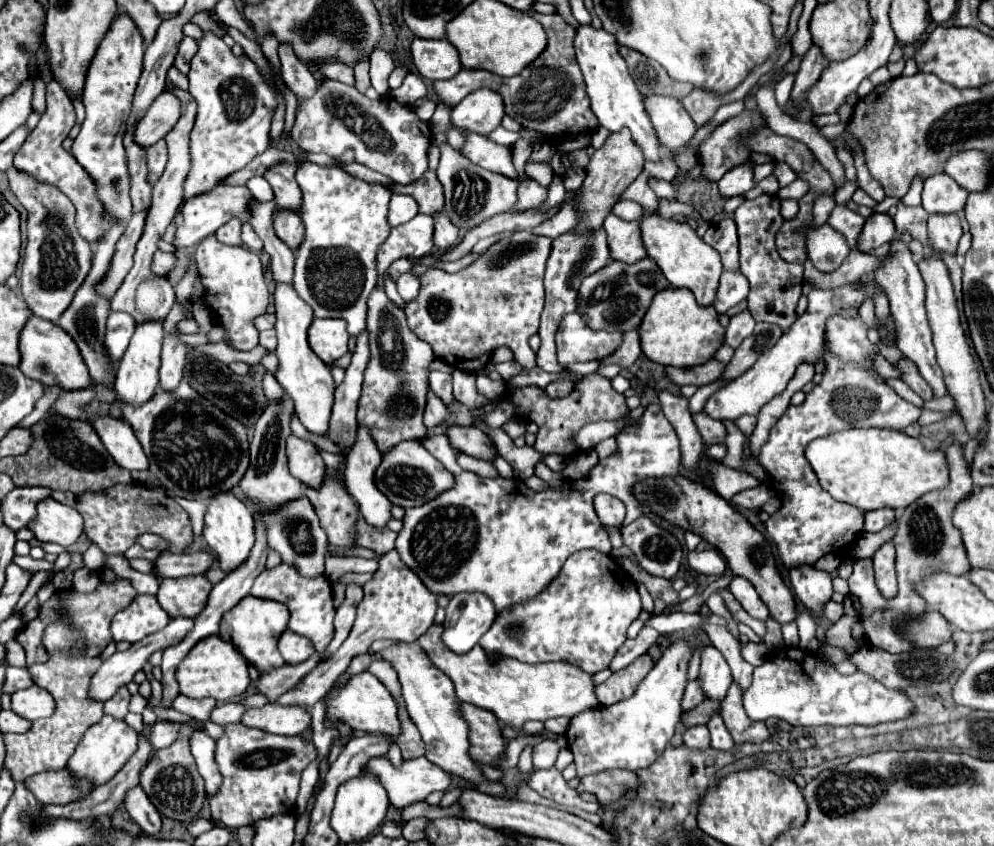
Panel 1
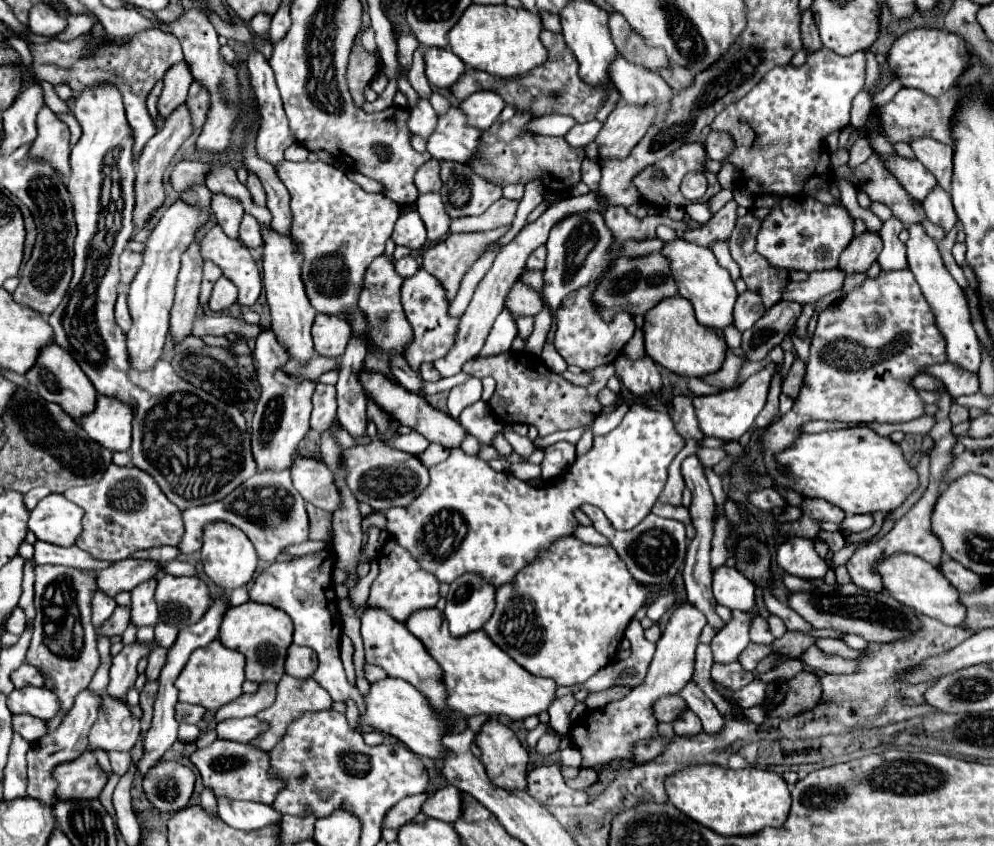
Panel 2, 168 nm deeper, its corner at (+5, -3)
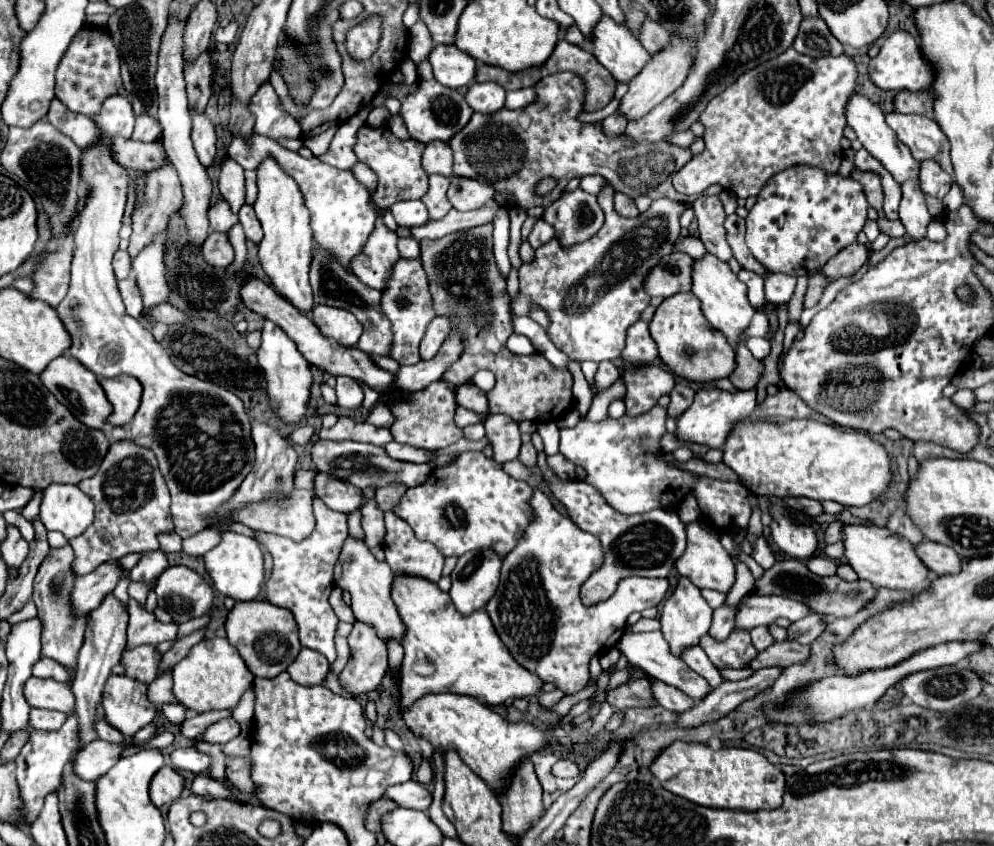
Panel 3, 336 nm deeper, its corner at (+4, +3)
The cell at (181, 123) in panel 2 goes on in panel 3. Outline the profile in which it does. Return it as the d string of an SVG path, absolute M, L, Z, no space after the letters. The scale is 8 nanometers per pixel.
M205 52L193 64L185 68L185 82L187 82L187 98L191 112L203 112L207 100L211 96L211 66L209 54Z

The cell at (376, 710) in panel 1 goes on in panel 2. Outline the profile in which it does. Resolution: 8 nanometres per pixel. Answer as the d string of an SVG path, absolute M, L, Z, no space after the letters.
M386 676L384 680L372 684L370 694L366 696L366 716L362 716L362 724L402 740L418 756L444 760L448 754L448 750L442 746L444 734L466 730L468 718L462 714L454 714L454 710L450 708L446 708L444 712L438 712L436 708L430 706L430 700L414 686L410 686L406 680Z

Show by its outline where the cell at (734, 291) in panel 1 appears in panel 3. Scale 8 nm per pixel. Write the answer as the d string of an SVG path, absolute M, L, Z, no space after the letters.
M699 196L693 202L693 210L699 222L699 238L703 240L707 252L713 252L723 262L733 258L733 252L727 244L725 232L725 210L719 196Z

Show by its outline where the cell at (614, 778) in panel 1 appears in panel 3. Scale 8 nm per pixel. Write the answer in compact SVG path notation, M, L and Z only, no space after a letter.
M559 760L555 766L553 766L553 774L555 776L559 776L559 778L575 778L575 776L579 776L581 772L579 772L579 766L577 764L573 764L571 760Z

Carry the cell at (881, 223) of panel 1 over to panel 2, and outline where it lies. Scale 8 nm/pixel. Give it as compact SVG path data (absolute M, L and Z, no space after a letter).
M864 232L862 236L856 236L850 246L842 252L838 268L846 270L846 274L854 272L866 272L878 258L882 250L882 240L878 234Z

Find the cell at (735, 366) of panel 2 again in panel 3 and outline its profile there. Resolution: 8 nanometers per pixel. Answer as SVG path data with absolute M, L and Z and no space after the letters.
M741 342L741 344L737 344L737 348L735 348L735 370L731 372L731 376L729 376L729 380L733 382L733 386L735 388L739 388L739 390L749 390L749 388L753 388L755 384L757 384L757 380L759 380L759 372L761 372L761 362L757 360L757 358L753 358L753 354L747 350L747 346L745 346L745 342Z

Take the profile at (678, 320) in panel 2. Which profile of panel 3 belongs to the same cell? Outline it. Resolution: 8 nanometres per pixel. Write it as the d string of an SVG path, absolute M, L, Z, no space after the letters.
M693 292L673 294L671 298L665 298L649 322L649 332L659 348L661 360L673 374L681 378L695 382L713 382L717 378L729 376L735 368L735 350L729 346L723 332L709 328L709 322L701 312L701 304Z

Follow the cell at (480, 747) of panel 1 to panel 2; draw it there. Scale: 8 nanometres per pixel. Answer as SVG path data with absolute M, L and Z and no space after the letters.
M496 720L486 722L476 738L476 744L482 750L480 760L494 786L508 792L526 790L528 750L518 742L508 726Z

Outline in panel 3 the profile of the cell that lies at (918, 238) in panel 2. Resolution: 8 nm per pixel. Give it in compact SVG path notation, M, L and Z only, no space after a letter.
M907 180L901 184L901 188L903 188L903 200L899 206L899 220L903 222L907 236L919 242L927 236L931 214L927 212L923 192L919 192L919 180Z

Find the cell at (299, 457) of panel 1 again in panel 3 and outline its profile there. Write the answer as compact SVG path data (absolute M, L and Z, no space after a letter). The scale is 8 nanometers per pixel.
M325 472L315 474L313 492L319 500L323 500L327 506L331 506L331 510L339 510L343 514L349 514L361 506L361 490L359 488L347 484L347 480L327 476Z

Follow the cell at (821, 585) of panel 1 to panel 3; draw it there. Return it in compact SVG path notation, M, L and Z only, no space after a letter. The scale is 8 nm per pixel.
M771 504L769 506L773 514L771 522L771 536L773 542L781 552L785 552L789 558L805 560L815 556L817 552L817 536L811 526L797 526L789 520L789 512L783 506Z

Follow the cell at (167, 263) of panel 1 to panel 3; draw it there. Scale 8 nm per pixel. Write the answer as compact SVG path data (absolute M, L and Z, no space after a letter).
M117 250L115 252L113 270L115 270L117 280L123 280L123 278L129 276L129 272L131 272L131 258L129 258L129 252L127 250Z

